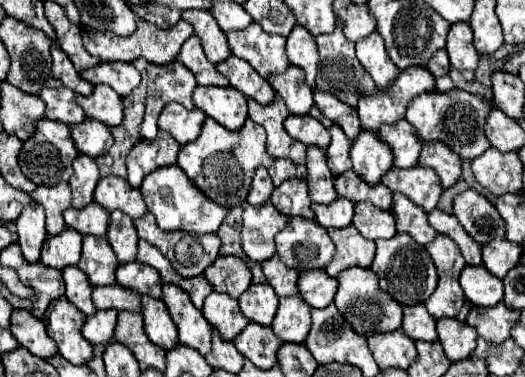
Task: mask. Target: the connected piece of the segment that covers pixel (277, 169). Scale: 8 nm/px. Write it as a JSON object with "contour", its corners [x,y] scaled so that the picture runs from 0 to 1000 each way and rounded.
{"contour":[[[396,313],[385,334],[385,355],[370,377],[343,393],[339,440],[354,456],[362,477],[370,477],[370,488],[392,525],[430,552],[465,546],[491,440],[503,440],[514,456],[522,493],[533,493],[541,477],[552,477],[564,462],[560,430],[522,424],[507,408],[507,350],[499,345],[499,334],[484,329],[476,313],[453,350],[438,350],[415,324],[408,324],[404,313]]]}

